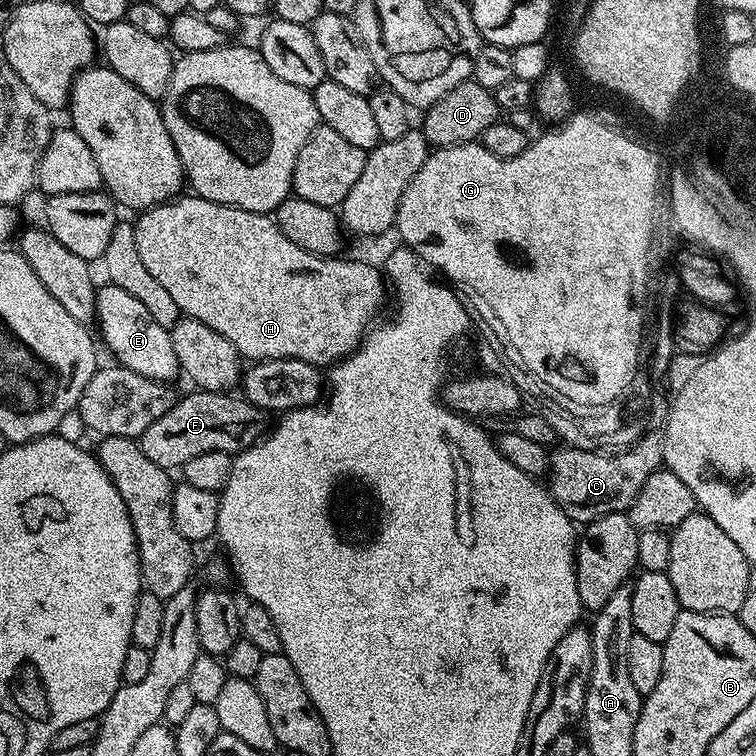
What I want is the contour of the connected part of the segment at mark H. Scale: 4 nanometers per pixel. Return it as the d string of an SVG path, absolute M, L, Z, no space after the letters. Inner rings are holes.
M181 194L174 200L167 200L165 204L145 208L137 216L140 217L134 220L134 235L138 246L138 258L142 258L142 266L146 266L146 270L150 270L150 274L155 280L168 291L170 298L174 298L174 302L178 302L180 313L210 326L210 330L218 330L218 334L222 334L222 338L226 338L226 342L230 342L230 346L234 346L245 361L298 358L302 362L310 362L317 366L339 364L341 360L348 359L355 352L369 331L370 325L377 319L377 317L375 318L376 311L379 310L380 303L384 300L384 288L386 292L386 280L377 265L375 268L374 265L363 264L360 260L340 260L341 258L314 254L310 250L290 242L290 238L286 238L286 234L282 234L282 230L271 215L210 202L195 194Z

